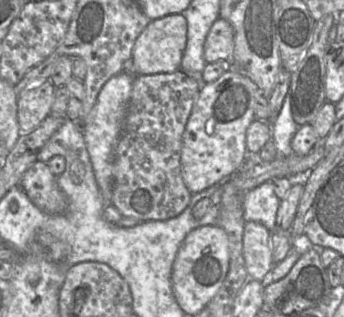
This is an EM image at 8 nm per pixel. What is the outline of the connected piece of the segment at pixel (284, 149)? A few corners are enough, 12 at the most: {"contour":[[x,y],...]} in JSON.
{"contour":[[289,89],[271,125],[276,158],[293,154],[299,127],[292,117]]}

